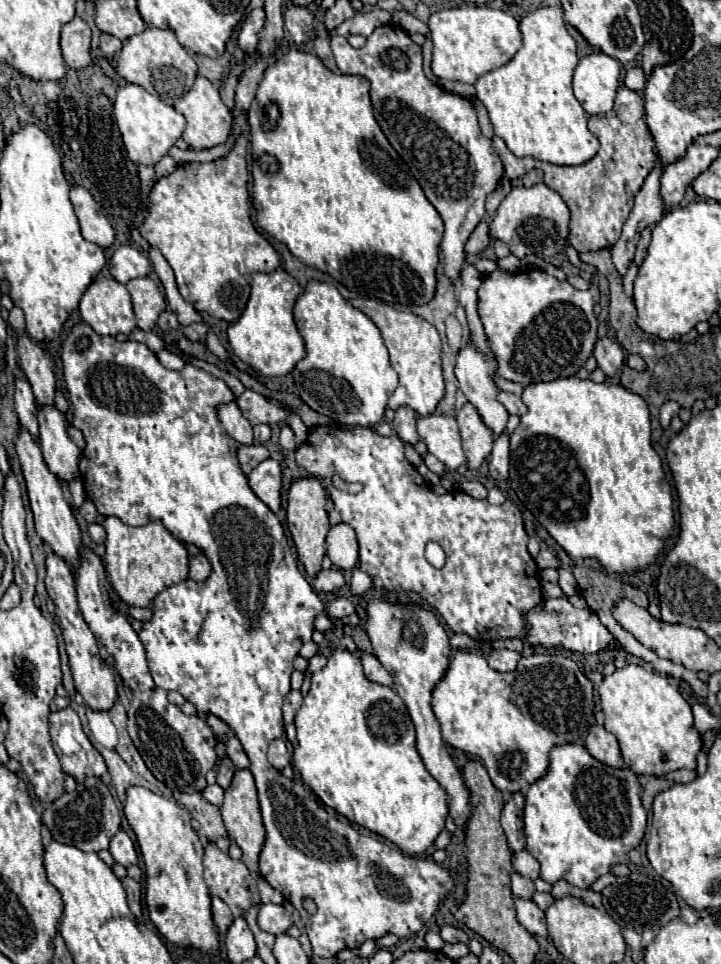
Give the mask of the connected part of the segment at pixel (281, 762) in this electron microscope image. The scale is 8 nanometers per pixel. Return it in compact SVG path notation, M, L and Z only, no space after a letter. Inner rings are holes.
M282 738L270 742L270 748L268 748L268 760L270 760L270 764L272 764L276 770L282 770L284 766L290 764L292 756L290 756L290 752L288 752L288 748L286 748L286 742L284 742Z

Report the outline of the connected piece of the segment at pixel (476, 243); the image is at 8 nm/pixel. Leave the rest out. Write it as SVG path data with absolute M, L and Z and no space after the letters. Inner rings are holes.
M482 220L482 222L476 226L476 230L470 234L464 250L466 250L468 256L476 256L476 254L484 252L488 246L490 246L490 240L488 240L488 222Z

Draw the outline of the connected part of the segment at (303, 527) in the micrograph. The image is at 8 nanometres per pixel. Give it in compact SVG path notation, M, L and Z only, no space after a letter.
M300 478L290 486L288 492L288 528L296 544L296 552L300 562L304 564L308 576L316 576L322 570L322 558L326 554L326 534L330 530L330 522L326 518L326 490L318 478Z

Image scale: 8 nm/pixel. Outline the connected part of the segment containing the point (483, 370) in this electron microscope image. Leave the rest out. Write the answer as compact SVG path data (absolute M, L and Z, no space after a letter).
M470 338L470 342L464 348L460 348L458 358L456 358L456 366L454 366L454 376L458 380L458 388L464 392L464 396L468 398L468 402L472 402L478 408L478 412L480 412L482 420L486 422L486 426L494 432L494 438L498 438L504 432L506 420L508 420L506 408L496 400L496 396L500 392L500 388L496 386L496 382L492 378L496 374L496 364L498 364L496 358L492 354L480 352L476 348L474 340Z

